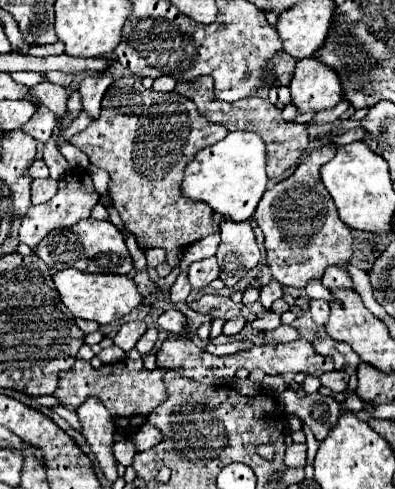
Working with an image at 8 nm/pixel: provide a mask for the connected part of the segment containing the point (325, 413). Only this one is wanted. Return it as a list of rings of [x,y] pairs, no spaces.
[[[285,388],[279,394],[279,402],[283,404],[285,412],[299,416],[303,424],[311,428],[317,440],[323,440],[327,436],[341,412],[341,404],[333,396],[323,396],[321,392],[305,394],[303,398],[299,398],[295,390]]]

